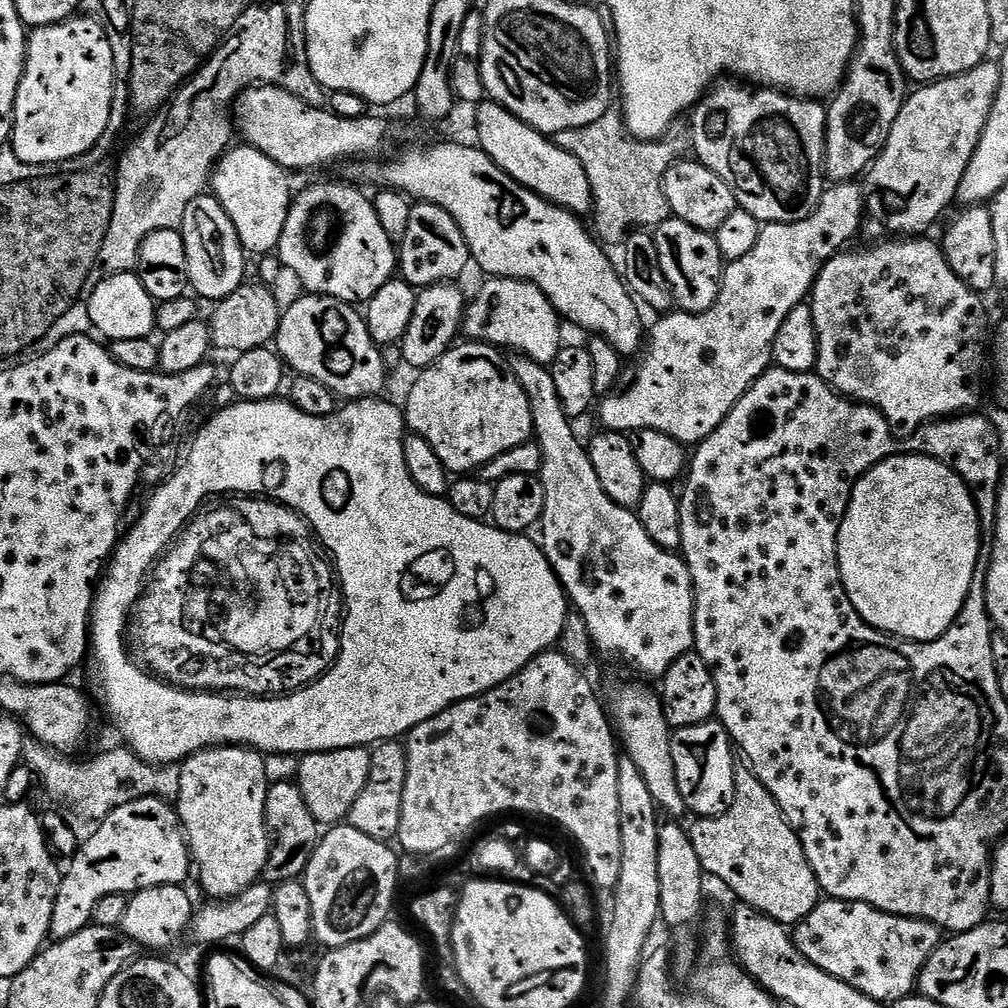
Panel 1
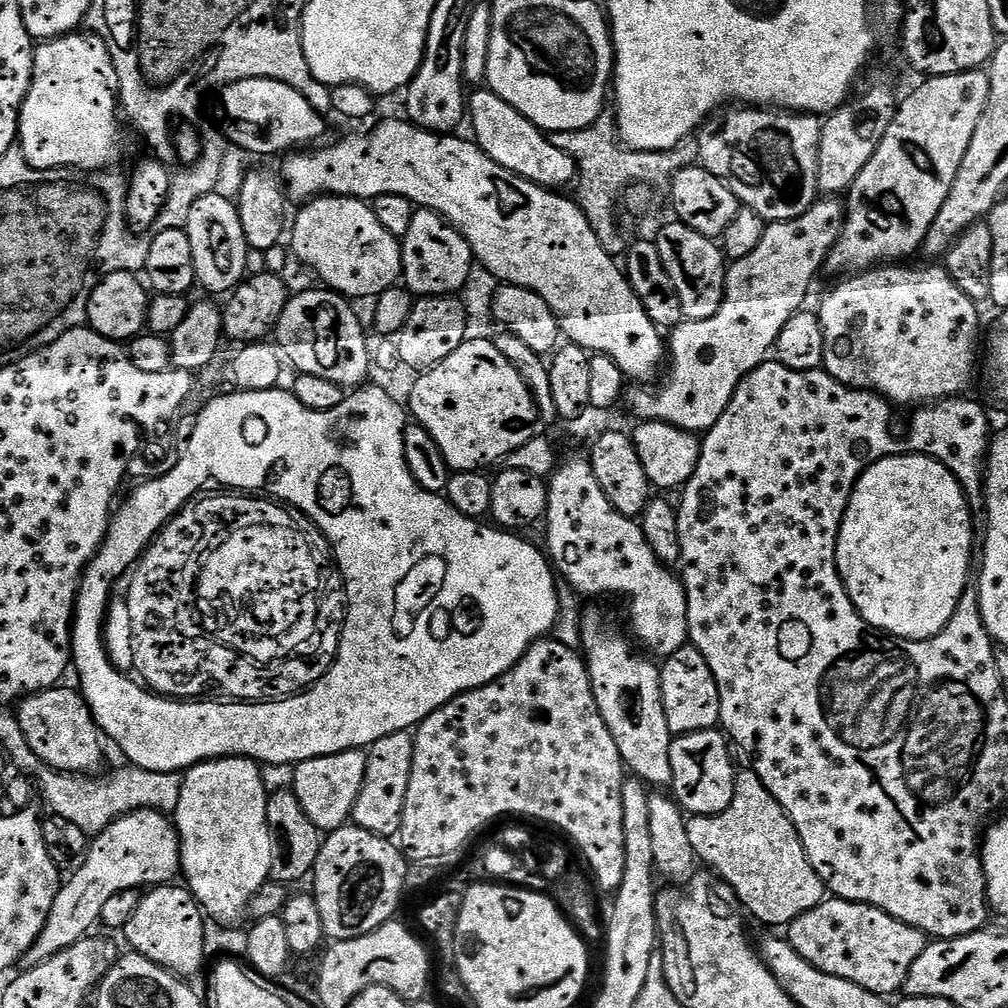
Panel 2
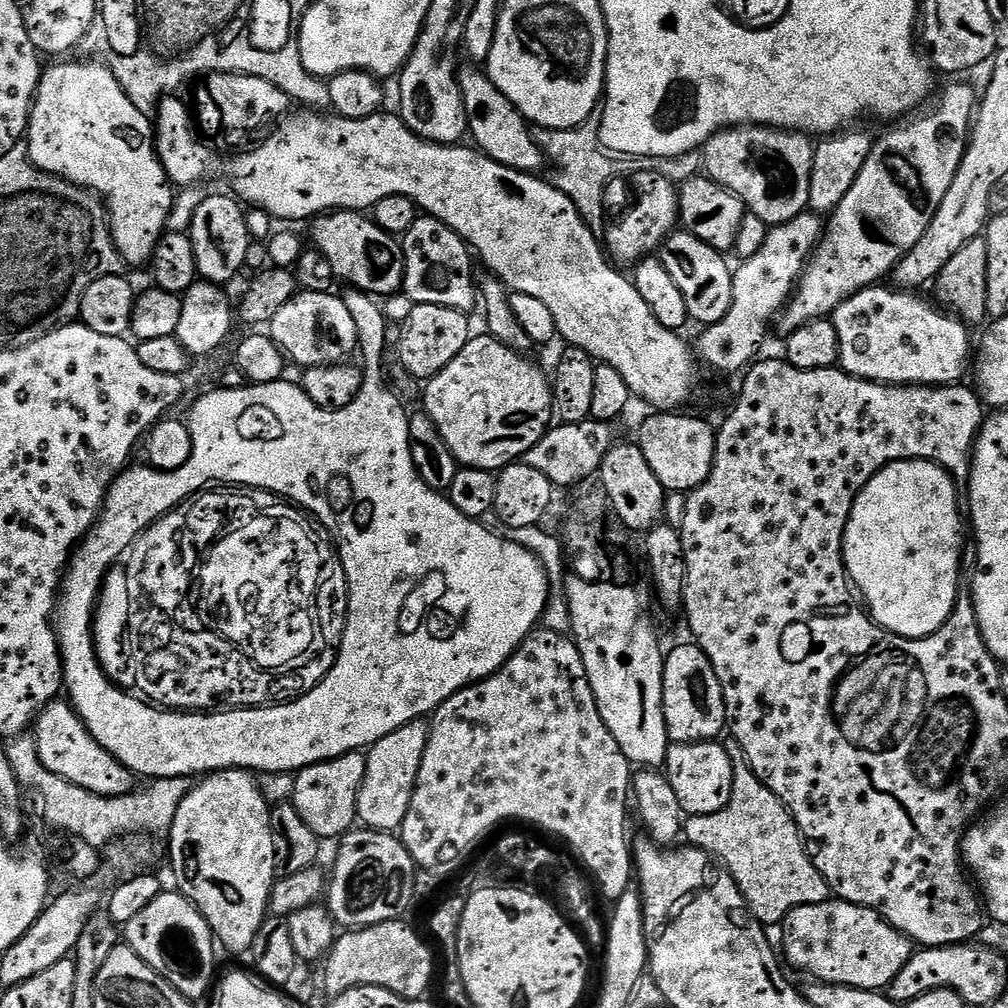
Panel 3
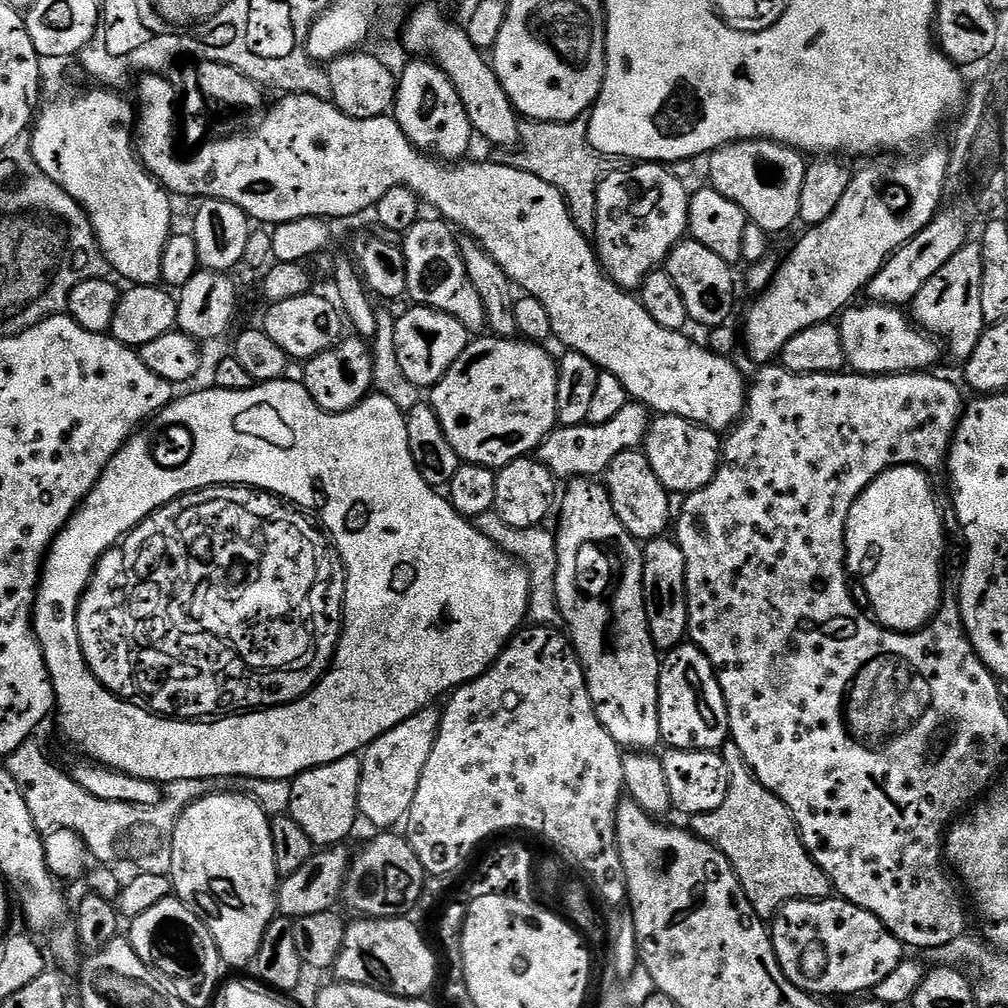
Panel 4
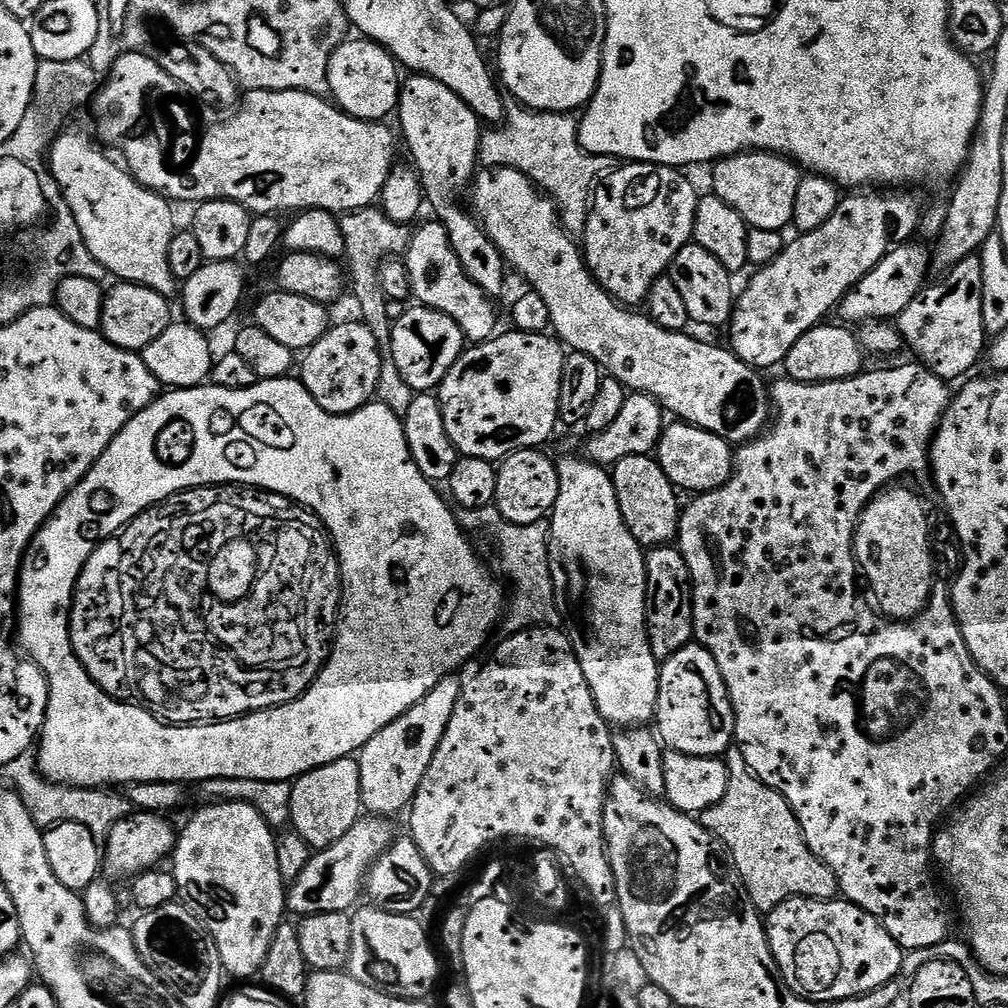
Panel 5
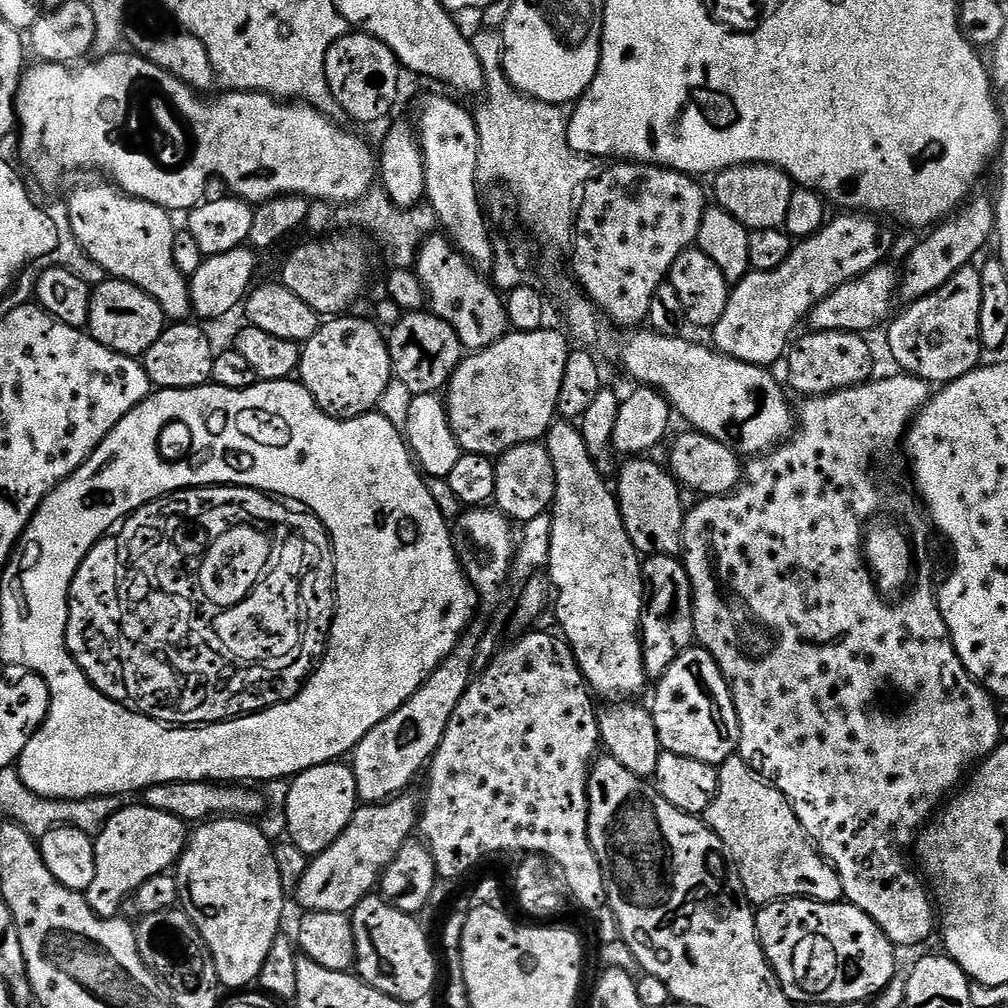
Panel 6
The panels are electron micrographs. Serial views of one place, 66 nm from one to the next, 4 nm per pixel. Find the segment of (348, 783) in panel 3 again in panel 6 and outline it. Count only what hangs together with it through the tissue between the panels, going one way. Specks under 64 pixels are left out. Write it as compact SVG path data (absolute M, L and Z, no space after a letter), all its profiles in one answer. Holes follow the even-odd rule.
M344 762L319 764L291 777L286 798L287 839L310 858L322 854L346 830L358 807L356 779Z

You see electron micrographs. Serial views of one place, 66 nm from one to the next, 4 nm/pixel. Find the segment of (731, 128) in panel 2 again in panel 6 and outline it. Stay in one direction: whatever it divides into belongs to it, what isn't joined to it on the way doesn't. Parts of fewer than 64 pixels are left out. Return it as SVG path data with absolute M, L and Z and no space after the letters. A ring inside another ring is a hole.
M739 164L736 168L726 168L722 172L715 173L714 180L716 180L715 203L725 208L734 218L738 218L738 222L742 222L749 230L784 228L794 182L781 168L769 164Z

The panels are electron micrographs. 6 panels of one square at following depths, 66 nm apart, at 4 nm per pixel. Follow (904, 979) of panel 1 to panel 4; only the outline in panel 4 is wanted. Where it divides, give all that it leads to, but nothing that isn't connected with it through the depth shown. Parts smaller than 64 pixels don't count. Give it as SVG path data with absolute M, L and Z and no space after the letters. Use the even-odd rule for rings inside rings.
M839 898L791 900L789 904L781 904L780 911L771 921L770 931L776 957L786 978L790 978L790 982L794 982L794 986L798 986L803 992L817 998L852 996L855 992L871 993L878 982L886 978L886 974L894 974L894 970L906 956L905 945L888 932L888 928L877 916Z

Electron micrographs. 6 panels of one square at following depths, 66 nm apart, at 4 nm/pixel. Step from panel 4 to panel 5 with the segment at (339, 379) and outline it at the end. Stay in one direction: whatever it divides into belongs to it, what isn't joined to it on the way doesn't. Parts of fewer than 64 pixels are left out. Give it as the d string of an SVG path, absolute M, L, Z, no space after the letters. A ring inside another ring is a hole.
M364 323L340 324L329 327L328 333L303 353L304 365L298 373L304 391L312 395L312 402L322 406L332 416L349 416L376 396L383 356L374 334Z

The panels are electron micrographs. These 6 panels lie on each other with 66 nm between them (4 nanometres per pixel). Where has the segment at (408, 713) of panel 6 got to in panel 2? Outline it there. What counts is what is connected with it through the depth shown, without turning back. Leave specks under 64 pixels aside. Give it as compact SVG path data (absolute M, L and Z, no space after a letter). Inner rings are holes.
M408 732L378 738L366 755L366 778L352 811L351 823L362 830L370 830L370 834L399 837L406 806L406 786L410 786L410 770L414 766L414 739Z

